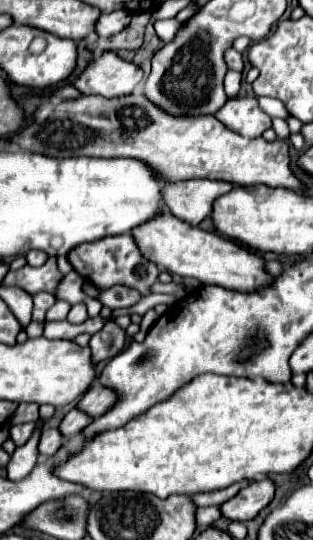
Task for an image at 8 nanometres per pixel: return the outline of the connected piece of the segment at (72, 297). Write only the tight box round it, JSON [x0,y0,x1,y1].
[56,271,84,303]

